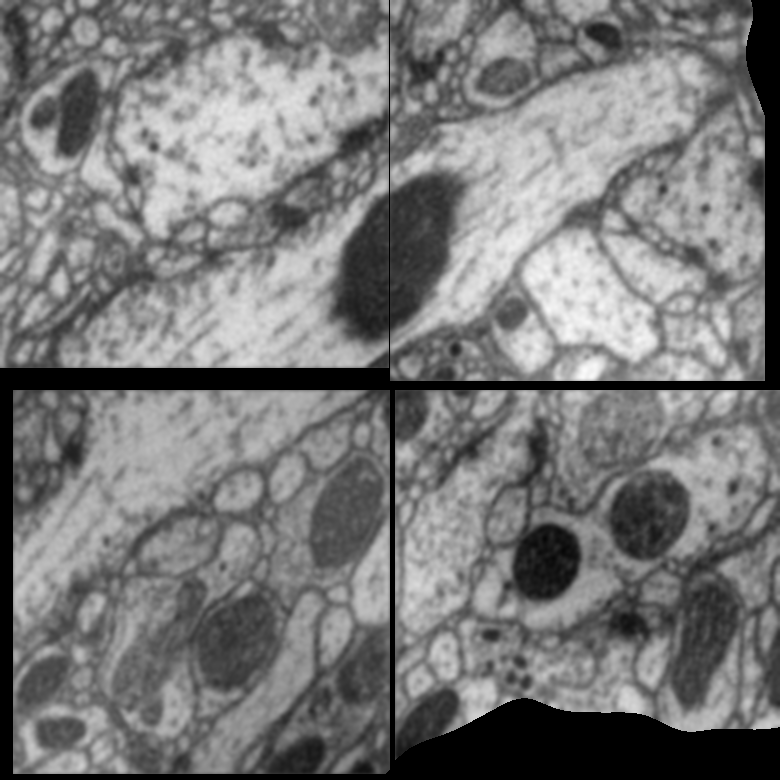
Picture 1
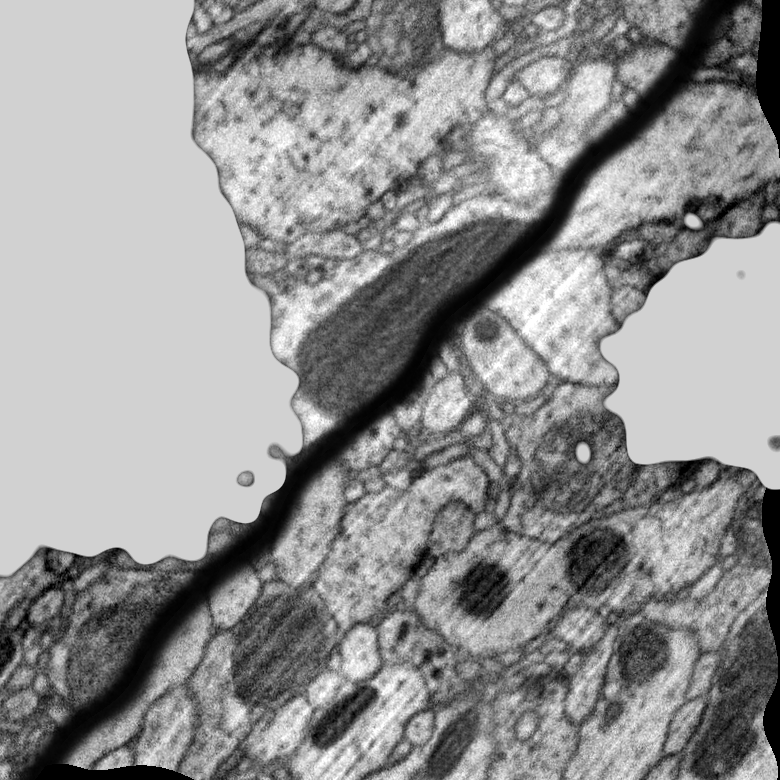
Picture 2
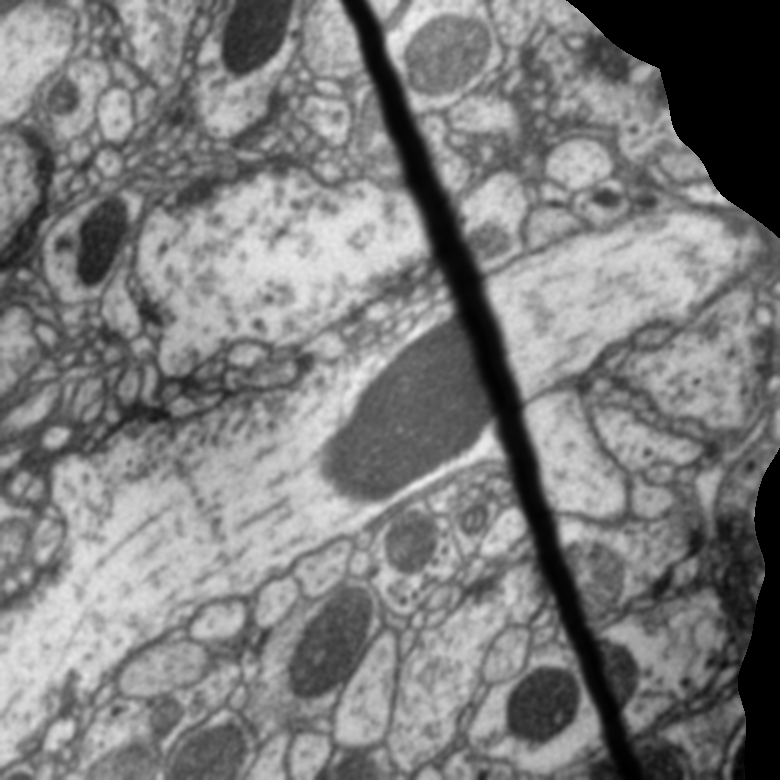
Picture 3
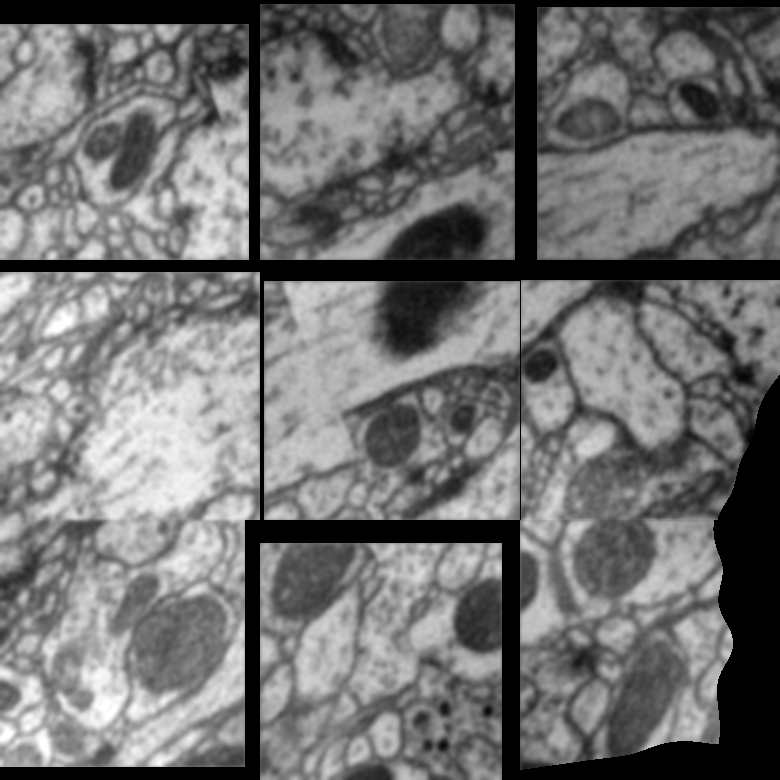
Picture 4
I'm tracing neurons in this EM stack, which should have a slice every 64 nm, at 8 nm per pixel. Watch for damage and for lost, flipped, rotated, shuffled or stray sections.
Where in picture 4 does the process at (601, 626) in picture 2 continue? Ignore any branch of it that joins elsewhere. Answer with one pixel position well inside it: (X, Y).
(618, 633)

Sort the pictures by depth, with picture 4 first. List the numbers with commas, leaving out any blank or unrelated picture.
4, 1, 3, 2

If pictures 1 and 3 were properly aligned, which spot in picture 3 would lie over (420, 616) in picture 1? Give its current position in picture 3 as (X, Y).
(407, 753)

